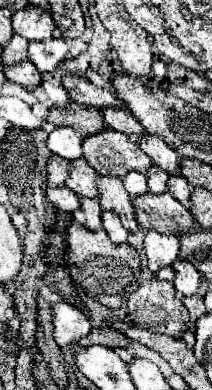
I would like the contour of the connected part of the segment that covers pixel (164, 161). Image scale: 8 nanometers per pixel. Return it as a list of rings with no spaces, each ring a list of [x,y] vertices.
[[[147,133],[135,137],[135,141],[151,157],[151,161],[157,163],[157,167],[161,167],[163,171],[169,171],[171,175],[179,173],[177,171],[177,155],[175,155],[175,151],[171,147],[167,147],[165,141],[157,139],[155,135],[147,135]]]

